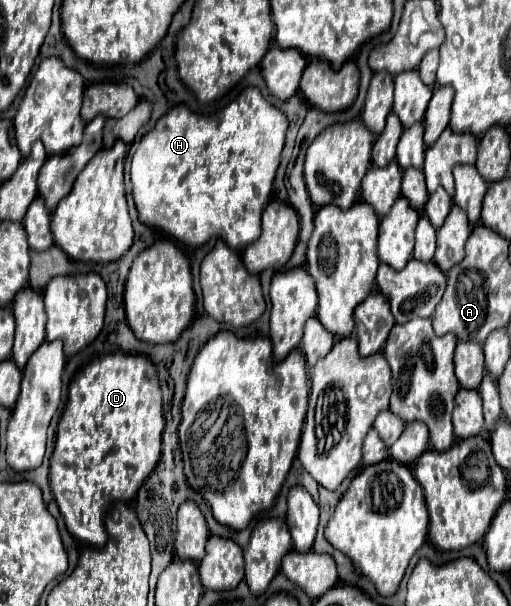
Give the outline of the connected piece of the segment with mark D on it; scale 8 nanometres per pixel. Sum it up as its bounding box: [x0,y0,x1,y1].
[49,352,165,548]

